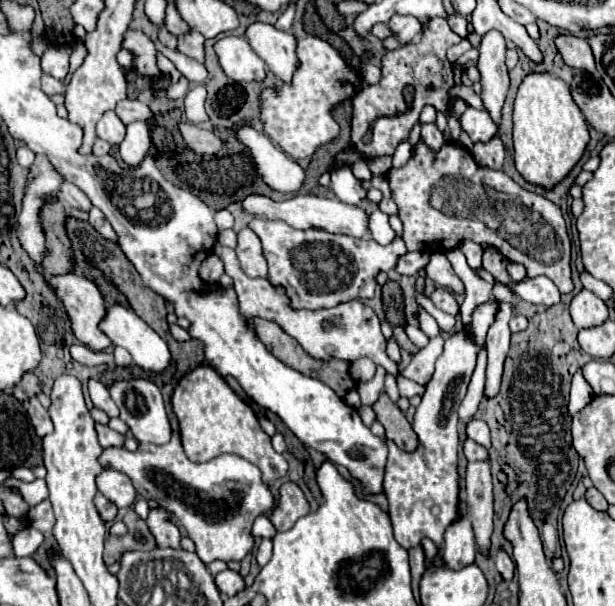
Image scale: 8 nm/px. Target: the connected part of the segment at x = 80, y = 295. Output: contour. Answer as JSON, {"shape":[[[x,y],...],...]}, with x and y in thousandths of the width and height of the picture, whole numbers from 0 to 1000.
{"shape":[[[104,452],[104,455],[85,455],[78,462],[81,475],[91,482],[91,488],[104,498],[107,505],[107,515],[117,528],[117,545],[124,551],[124,558],[143,571],[146,578],[153,581],[169,581],[182,571],[182,561],[159,541],[159,535],[172,525],[172,502],[169,502],[169,488],[163,485],[163,479],[156,475],[153,465],[146,465],[143,459],[137,455],[127,455],[127,452]]]}

